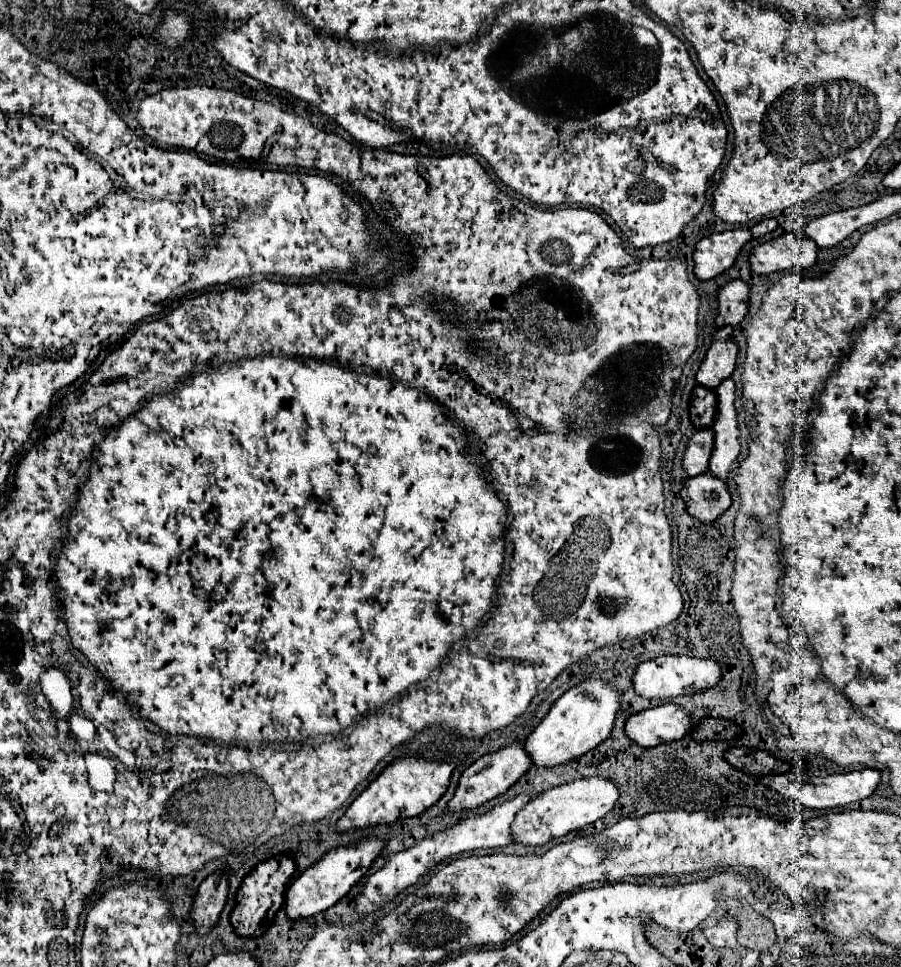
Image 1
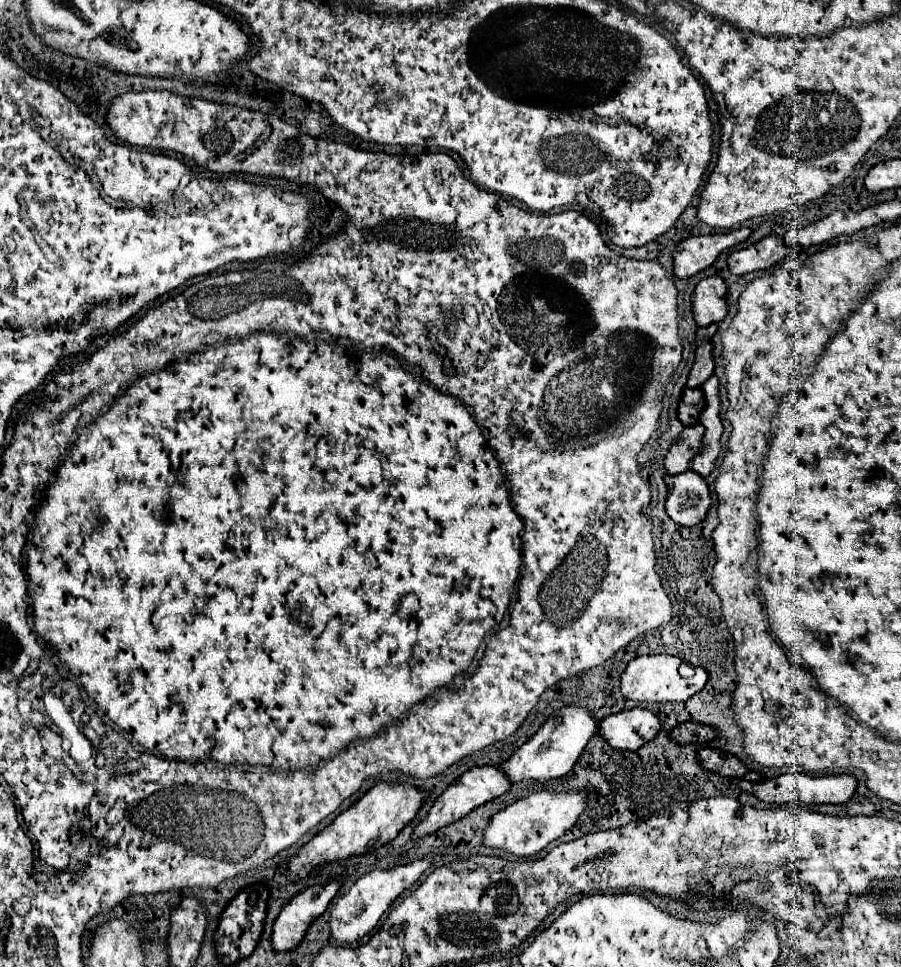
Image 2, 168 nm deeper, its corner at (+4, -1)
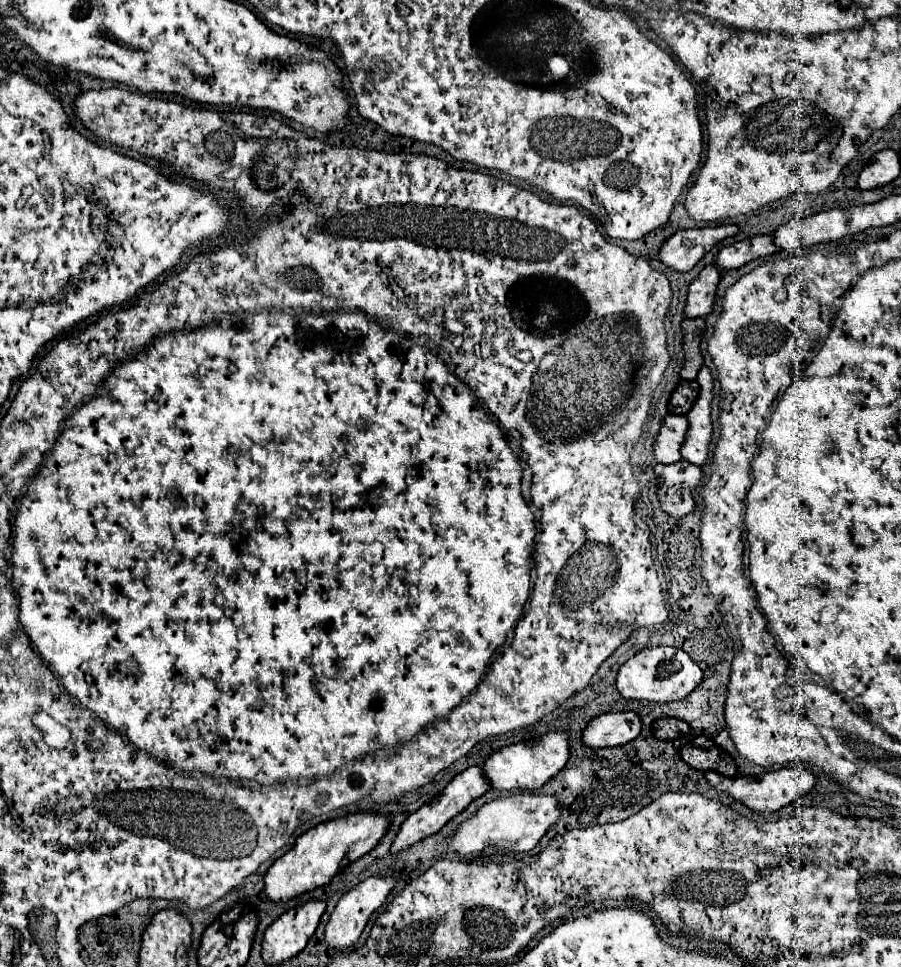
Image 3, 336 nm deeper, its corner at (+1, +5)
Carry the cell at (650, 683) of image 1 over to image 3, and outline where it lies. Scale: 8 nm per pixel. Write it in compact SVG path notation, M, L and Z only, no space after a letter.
M649 647L625 661L617 675L617 689L625 699L669 703L687 697L703 681L701 667L677 647Z

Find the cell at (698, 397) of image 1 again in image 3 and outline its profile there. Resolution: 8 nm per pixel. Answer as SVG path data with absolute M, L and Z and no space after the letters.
M681 381L669 399L669 411L673 415L687 415L697 401L699 383L697 381Z

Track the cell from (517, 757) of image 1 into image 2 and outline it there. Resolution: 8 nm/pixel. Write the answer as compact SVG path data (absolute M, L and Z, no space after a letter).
M486 765L486 767L474 767L474 769L466 771L456 783L452 783L452 785L434 801L434 805L430 807L426 819L420 821L418 827L414 829L412 839L420 839L420 837L424 837L424 835L436 833L438 829L442 829L442 827L450 825L450 823L462 819L464 815L468 815L472 809L476 809L476 807L480 807L480 805L484 805L484 803L488 803L488 801L492 801L492 799L504 795L508 789L510 789L510 781L506 779L506 775L504 775L498 767Z

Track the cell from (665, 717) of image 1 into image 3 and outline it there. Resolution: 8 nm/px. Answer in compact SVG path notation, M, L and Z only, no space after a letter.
M619 711L595 717L583 731L583 741L589 747L617 747L637 739L639 733L641 717L633 711Z

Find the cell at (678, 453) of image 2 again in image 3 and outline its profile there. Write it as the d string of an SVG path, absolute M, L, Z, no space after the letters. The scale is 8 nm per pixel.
M667 415L665 423L655 441L655 459L657 463L677 463L681 459L681 443L685 441L685 433L689 429L689 421L683 415Z

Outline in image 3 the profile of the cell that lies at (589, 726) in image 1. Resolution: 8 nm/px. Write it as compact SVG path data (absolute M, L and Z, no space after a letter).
M549 731L539 737L535 743L517 743L495 751L485 763L483 769L493 785L493 789L511 791L511 789L541 789L551 777L555 777L569 761L571 743L567 731Z

